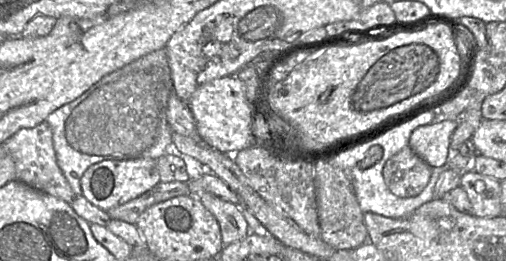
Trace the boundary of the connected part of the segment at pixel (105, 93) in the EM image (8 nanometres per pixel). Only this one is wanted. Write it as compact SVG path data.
M159 49L104 76L74 101L56 109L46 122L53 132L57 163L76 197L82 195L81 178L93 164L105 160L158 160L172 150L172 130L167 121L173 80L166 49Z

